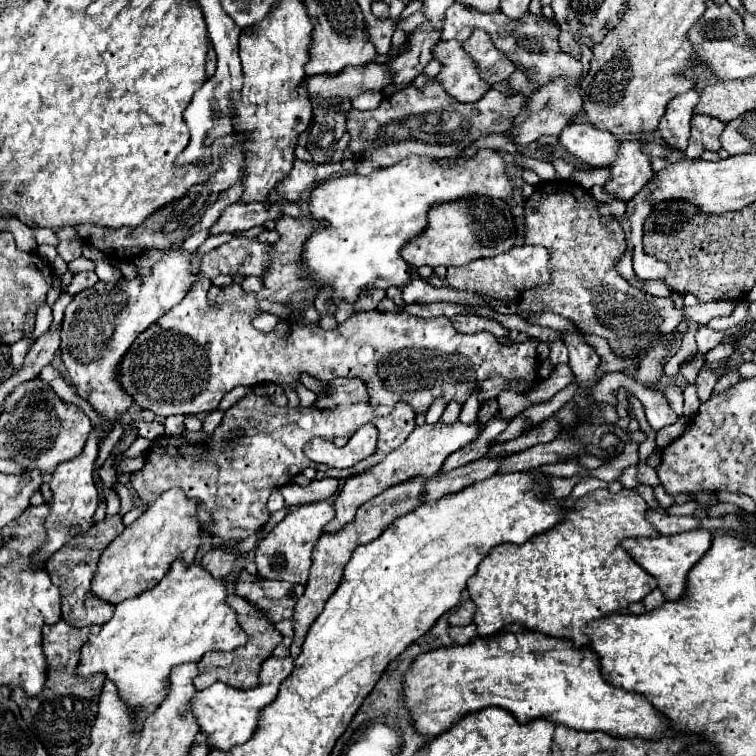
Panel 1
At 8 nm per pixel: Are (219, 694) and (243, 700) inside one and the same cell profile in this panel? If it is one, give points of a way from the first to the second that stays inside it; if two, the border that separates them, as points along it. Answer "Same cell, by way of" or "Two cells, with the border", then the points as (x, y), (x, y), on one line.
Same cell, by way of (231, 698)

